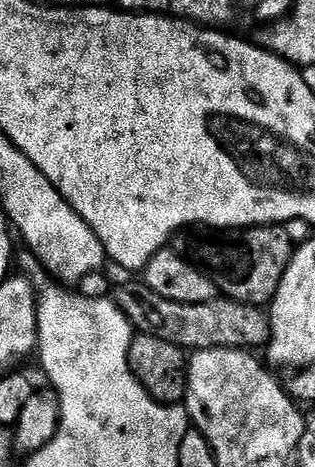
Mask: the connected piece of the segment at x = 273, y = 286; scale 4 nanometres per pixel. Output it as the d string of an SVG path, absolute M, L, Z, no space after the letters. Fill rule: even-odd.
M255 226L241 230L183 230L172 241L173 251L214 277L229 299L245 304L269 305L273 300L296 244L282 226Z

